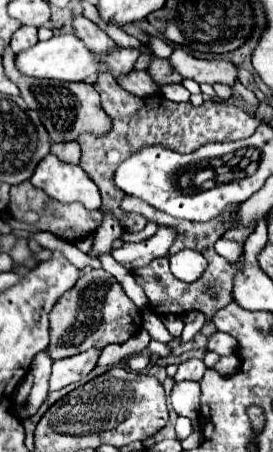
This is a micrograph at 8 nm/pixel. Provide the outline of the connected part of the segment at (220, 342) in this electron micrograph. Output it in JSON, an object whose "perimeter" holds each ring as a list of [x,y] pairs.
{"perimeter":[[[214,332],[208,338],[206,348],[216,352],[216,354],[220,354],[220,356],[234,356],[234,352],[238,348],[238,342],[230,334],[226,334],[226,332]]]}

